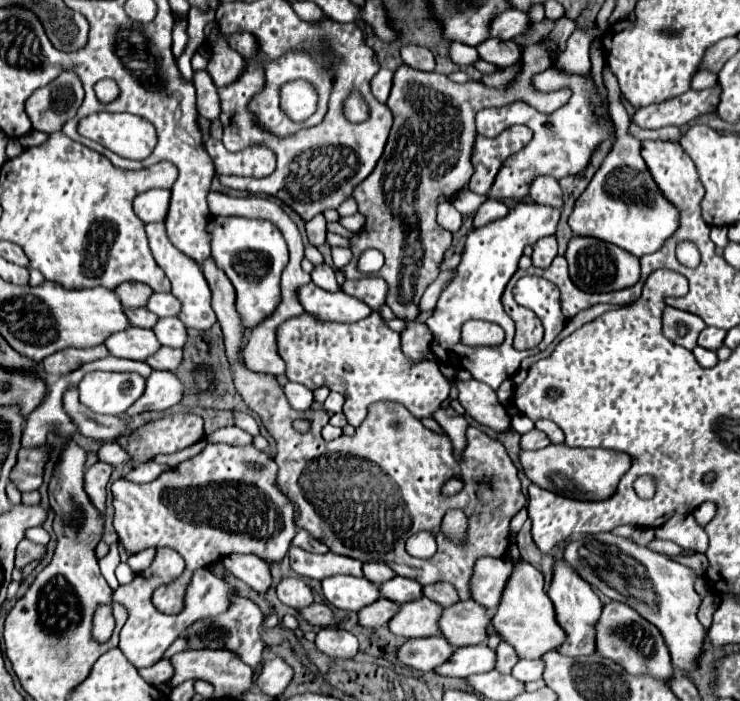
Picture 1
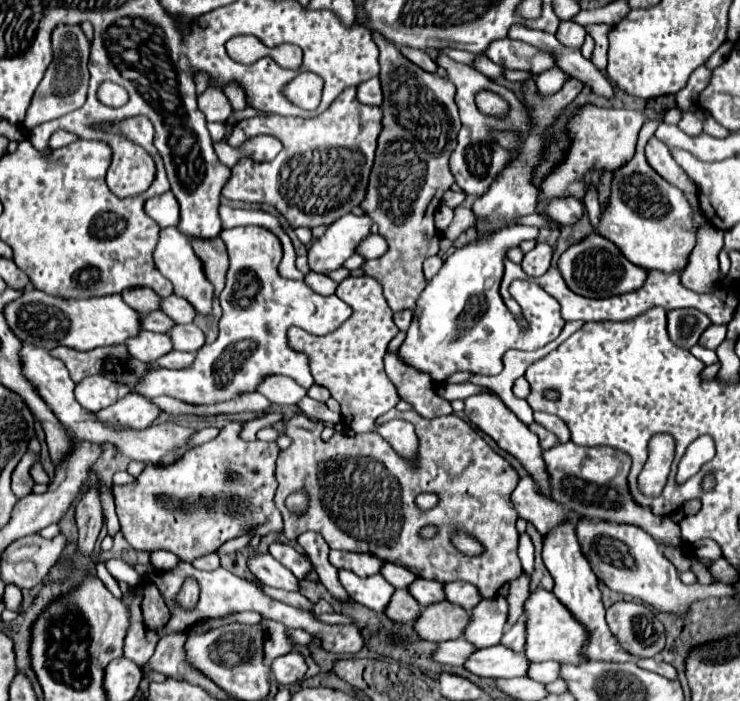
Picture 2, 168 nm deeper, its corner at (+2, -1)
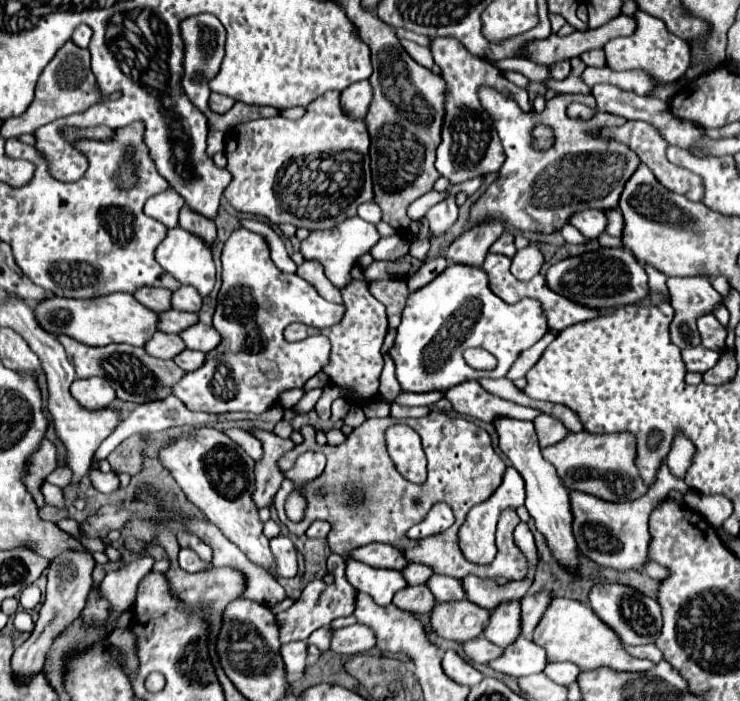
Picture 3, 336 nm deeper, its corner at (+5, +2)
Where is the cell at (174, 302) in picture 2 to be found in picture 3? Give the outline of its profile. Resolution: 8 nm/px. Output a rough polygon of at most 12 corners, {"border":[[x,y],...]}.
{"border":[[182,285],[172,295],[172,307],[196,313],[202,307],[200,293]]}

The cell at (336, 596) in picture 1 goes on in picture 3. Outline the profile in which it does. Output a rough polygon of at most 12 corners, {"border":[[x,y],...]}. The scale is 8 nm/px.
{"border":[[348,559],[354,589],[380,605],[404,585],[402,571],[376,569]]}

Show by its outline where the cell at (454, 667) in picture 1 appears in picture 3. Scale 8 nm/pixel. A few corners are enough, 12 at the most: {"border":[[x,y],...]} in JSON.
{"border":[[520,637],[496,663],[494,671],[514,677],[542,673],[546,649]]}

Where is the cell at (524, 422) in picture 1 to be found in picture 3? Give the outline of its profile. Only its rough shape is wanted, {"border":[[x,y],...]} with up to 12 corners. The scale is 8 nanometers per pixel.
{"border":[[548,331],[538,343],[522,351],[508,379],[524,377],[542,357],[558,331]]}

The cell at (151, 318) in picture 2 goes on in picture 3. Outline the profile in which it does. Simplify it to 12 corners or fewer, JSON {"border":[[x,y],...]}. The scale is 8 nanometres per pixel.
{"border":[[170,309],[160,315],[160,331],[182,333],[198,323],[198,313]]}

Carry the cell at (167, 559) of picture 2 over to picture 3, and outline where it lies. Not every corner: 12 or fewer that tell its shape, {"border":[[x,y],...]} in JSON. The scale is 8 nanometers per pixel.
{"border":[[180,549],[178,563],[188,573],[210,567],[192,549]]}

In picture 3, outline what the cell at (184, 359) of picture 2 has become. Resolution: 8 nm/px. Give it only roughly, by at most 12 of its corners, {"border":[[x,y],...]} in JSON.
{"border":[[186,349],[174,363],[184,371],[204,365],[206,353]]}

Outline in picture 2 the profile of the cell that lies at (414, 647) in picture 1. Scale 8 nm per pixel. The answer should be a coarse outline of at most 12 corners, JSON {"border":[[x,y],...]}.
{"border":[[465,638],[441,642],[431,658],[463,666],[475,650]]}

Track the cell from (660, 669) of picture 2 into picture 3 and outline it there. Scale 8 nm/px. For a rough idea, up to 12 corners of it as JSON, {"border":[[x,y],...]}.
{"border":[[556,597],[532,641],[582,671],[648,671],[590,605]]}

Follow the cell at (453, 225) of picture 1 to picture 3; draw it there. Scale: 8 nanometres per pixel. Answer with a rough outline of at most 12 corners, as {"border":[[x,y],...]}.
{"border":[[452,193],[426,213],[434,235],[446,233],[458,217]]}

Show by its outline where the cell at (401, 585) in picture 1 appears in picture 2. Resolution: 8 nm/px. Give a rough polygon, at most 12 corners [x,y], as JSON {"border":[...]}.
{"border":[[417,578],[407,590],[419,606],[445,600],[443,584]]}

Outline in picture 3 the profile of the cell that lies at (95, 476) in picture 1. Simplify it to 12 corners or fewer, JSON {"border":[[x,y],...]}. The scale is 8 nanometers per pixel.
{"border":[[90,553],[50,561],[34,633],[14,651],[20,679],[44,667],[54,639],[84,609]]}

